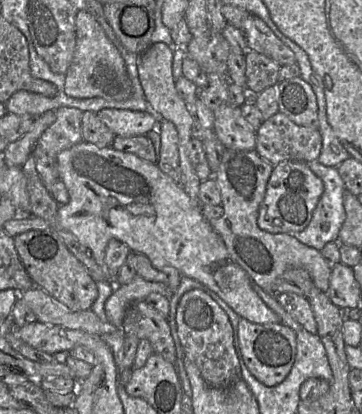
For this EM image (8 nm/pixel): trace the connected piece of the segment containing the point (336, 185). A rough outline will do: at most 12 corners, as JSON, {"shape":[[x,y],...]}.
{"shape":[[305,162],[323,193],[305,229],[291,233],[321,250],[338,242],[345,220],[336,167]]}

